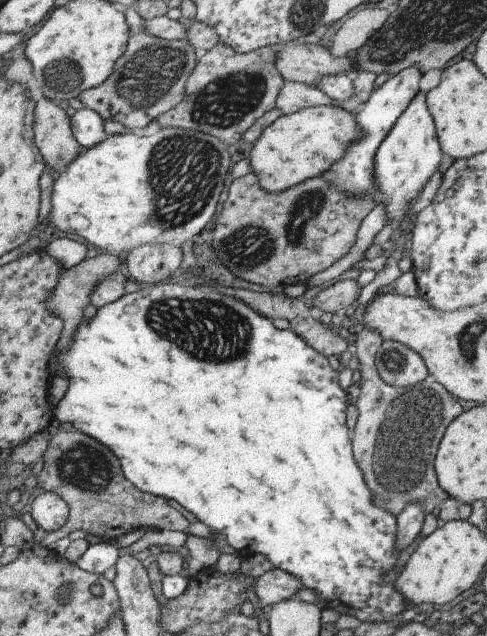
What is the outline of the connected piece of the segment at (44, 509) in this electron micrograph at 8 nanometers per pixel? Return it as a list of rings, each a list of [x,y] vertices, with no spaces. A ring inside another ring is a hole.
[[[44,491],[32,502],[31,514],[38,529],[56,532],[68,524],[71,505],[58,494]]]

